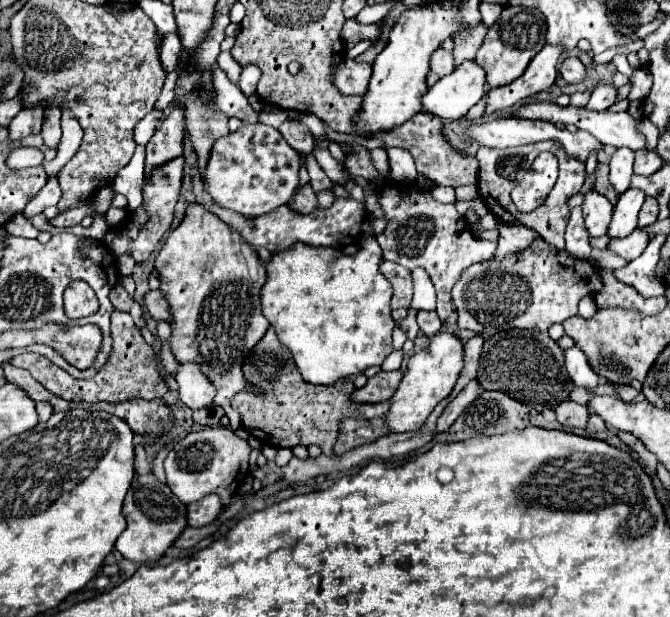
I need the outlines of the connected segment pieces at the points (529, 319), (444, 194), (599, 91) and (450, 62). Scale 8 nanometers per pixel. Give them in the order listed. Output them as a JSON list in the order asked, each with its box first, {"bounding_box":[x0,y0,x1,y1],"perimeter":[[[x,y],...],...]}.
[{"bounding_box":[452,240,602,336],"perimeter":[[[536,240],[530,248],[506,256],[502,262],[496,262],[494,258],[490,262],[474,264],[456,282],[452,288],[452,300],[458,310],[458,326],[470,328],[474,332],[492,336],[502,330],[512,328],[536,328],[540,332],[546,332],[552,324],[562,324],[566,318],[578,314],[578,302],[584,296],[594,296],[602,288],[600,270],[594,268],[588,260],[572,258],[566,250],[556,250],[548,246],[544,240]]]},{"bounding_box":[431,186,455,203],"perimeter":[[[437,186],[431,191],[432,197],[441,203],[455,202],[455,189],[452,187]]]},{"bounding_box":[586,86,618,110],"perimeter":[[[596,86],[586,106],[590,106],[592,110],[608,110],[616,102],[616,98],[618,98],[618,90],[614,86]]]},{"bounding_box":[428,50,454,86],"perimeter":[[[436,50],[432,54],[432,62],[430,62],[430,76],[428,76],[428,86],[434,86],[434,82],[438,82],[440,78],[444,78],[446,74],[450,74],[454,70],[454,58],[452,52],[448,50]]]}]

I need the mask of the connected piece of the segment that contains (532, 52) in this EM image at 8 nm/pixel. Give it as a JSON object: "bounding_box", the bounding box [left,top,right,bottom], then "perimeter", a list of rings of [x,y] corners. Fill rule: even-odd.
{"bounding_box":[476,6,548,88],"perimeter":[[[524,6],[504,8],[500,18],[488,28],[486,40],[476,54],[476,62],[486,70],[488,86],[498,88],[520,78],[528,68],[528,62],[532,62],[532,58],[546,46],[546,32],[548,26],[540,10],[524,8]]]}

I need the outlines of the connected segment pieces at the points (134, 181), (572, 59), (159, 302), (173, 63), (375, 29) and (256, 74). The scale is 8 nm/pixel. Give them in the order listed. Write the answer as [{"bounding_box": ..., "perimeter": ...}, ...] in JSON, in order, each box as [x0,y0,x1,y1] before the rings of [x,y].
[{"bounding_box":[110,146,146,210],"perimeter":[[[138,146],[128,166],[124,166],[110,184],[110,190],[114,190],[116,194],[124,194],[128,198],[126,210],[138,208],[142,204],[140,184],[144,178],[144,158],[146,158],[146,146]]]},{"bounding_box":[560,56,586,84],"perimeter":[[[568,56],[562,66],[560,66],[560,76],[568,82],[568,84],[578,84],[586,78],[586,66],[580,62],[580,58],[576,56]]]},{"bounding_box":[142,290,170,322],"perimeter":[[[150,290],[144,298],[142,298],[142,306],[146,306],[146,310],[150,312],[150,316],[154,320],[166,320],[170,322],[170,314],[168,314],[168,304],[162,296],[160,290]]]},{"bounding_box":[160,34,182,72],"perimeter":[[[166,34],[160,46],[160,60],[162,66],[166,68],[166,72],[176,72],[178,70],[178,58],[182,54],[182,46],[180,46],[180,38],[176,34]]]},{"bounding_box":[342,18,380,48],"perimeter":[[[348,18],[344,28],[342,28],[342,40],[344,40],[346,48],[352,48],[360,40],[372,40],[374,42],[374,38],[378,38],[378,34],[380,34],[378,22],[374,22],[374,24],[360,24],[358,20]]]},{"bounding_box":[238,66,260,96],"perimeter":[[[244,66],[242,74],[240,74],[240,80],[238,80],[238,86],[240,86],[240,90],[246,96],[250,96],[256,90],[256,82],[258,80],[260,80],[260,68],[256,68],[256,66]]]}]

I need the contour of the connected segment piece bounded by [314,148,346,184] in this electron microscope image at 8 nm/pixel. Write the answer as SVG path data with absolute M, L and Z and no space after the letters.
M314 148L314 158L318 160L318 164L324 168L324 172L328 174L328 178L336 184L344 184L346 182L346 176L342 172L342 166L330 156L328 150L320 150L320 148Z

